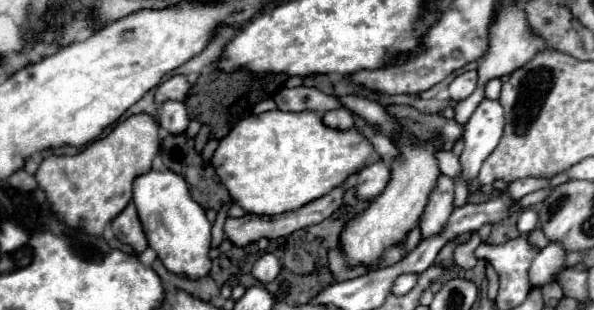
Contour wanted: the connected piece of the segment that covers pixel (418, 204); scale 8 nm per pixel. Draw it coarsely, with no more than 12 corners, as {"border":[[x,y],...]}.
{"border":[[440,137],[398,141],[390,183],[342,233],[350,265],[402,243],[440,175]]}

